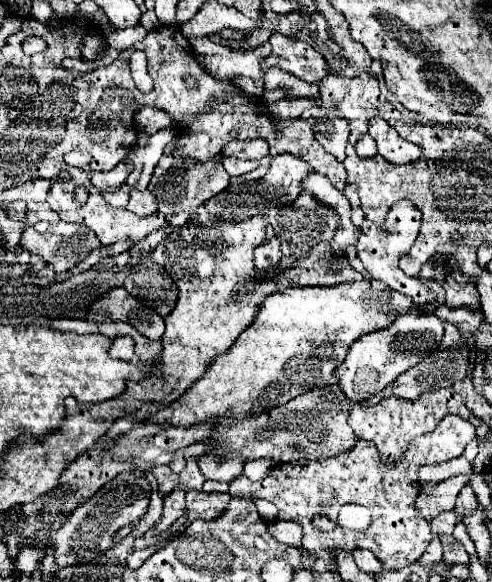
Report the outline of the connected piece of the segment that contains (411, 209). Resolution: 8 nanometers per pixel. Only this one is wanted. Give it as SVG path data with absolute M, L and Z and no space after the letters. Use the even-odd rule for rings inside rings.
M396 201L396 205L392 205L388 213L388 219L384 221L384 229L380 229L380 225L372 225L372 221L364 221L356 247L358 247L358 257L368 269L372 279L378 279L388 287L392 287L394 291L408 295L414 301L414 305L424 305L424 303L436 301L436 295L428 287L424 287L418 281L418 277L408 277L398 267L398 259L404 253L408 253L414 239L418 237L418 231L420 231L420 211L410 201ZM410 221L414 221L414 227Z

